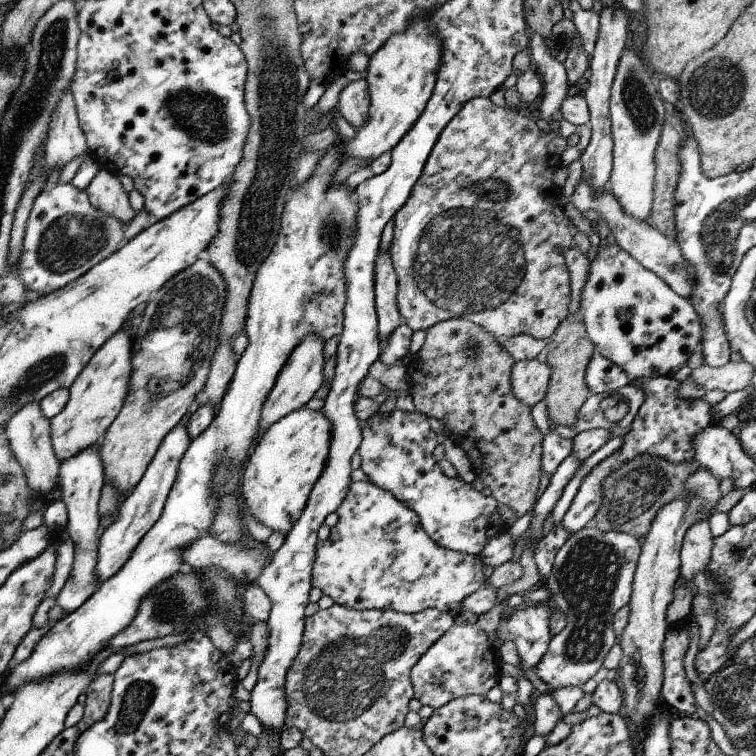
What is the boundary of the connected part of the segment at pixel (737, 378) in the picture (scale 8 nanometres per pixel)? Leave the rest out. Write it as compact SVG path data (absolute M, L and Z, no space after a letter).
M731 362L722 367L710 367L702 365L696 370L692 370L690 378L706 392L718 389L727 393L741 390L749 390L754 375L754 366L748 362Z

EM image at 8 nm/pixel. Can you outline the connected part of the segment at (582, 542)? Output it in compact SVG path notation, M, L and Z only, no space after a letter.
M582 528L571 534L566 544L558 550L556 561L550 574L544 578L542 586L550 591L551 603L566 614L566 628L551 638L548 651L535 667L536 675L546 683L548 689L559 690L568 686L580 686L603 666L606 655L615 645L613 619L626 604L630 603L633 592L633 579L637 563L642 553L638 538L618 531L600 531L598 528Z

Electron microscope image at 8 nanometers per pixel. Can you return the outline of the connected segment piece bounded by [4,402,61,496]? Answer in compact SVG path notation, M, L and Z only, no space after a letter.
M30 402L18 410L18 413L4 426L6 439L9 440L9 446L12 448L18 463L25 470L29 486L41 496L53 493L52 488L57 488L59 483L59 465L61 463L54 454L50 435L50 421L42 414L38 402Z

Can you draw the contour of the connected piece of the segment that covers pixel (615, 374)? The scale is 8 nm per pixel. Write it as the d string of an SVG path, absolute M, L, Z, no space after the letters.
M596 351L588 364L585 374L588 390L594 393L611 393L624 386L629 386L628 376L608 358Z

